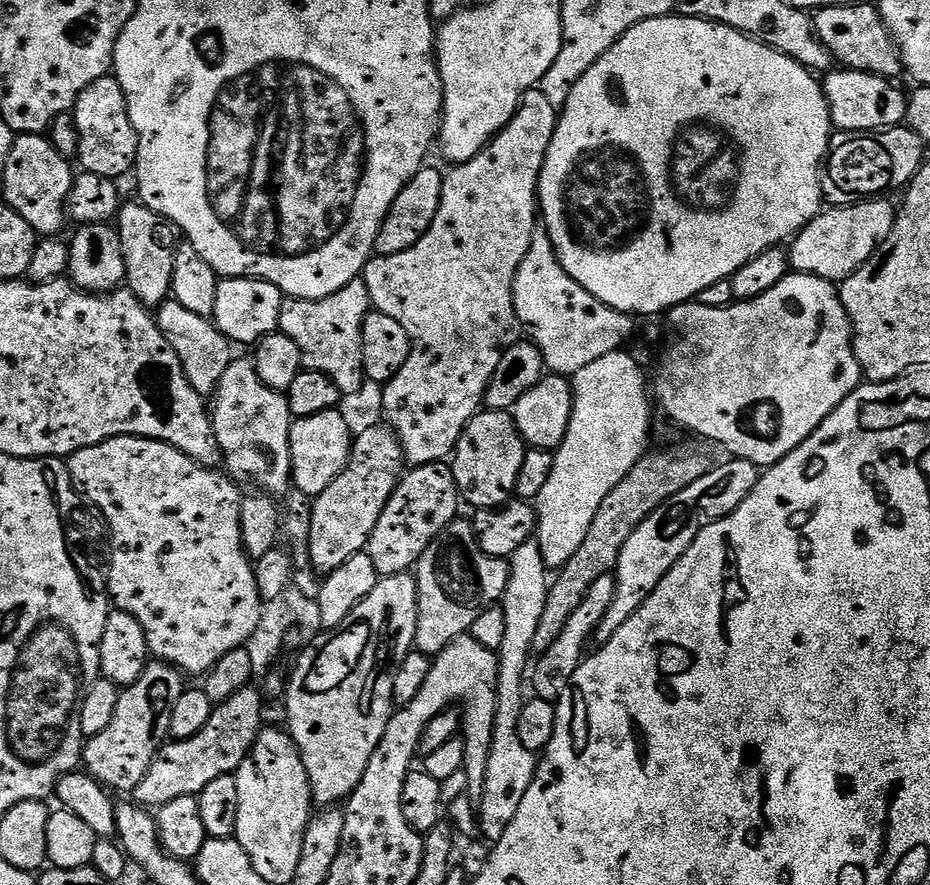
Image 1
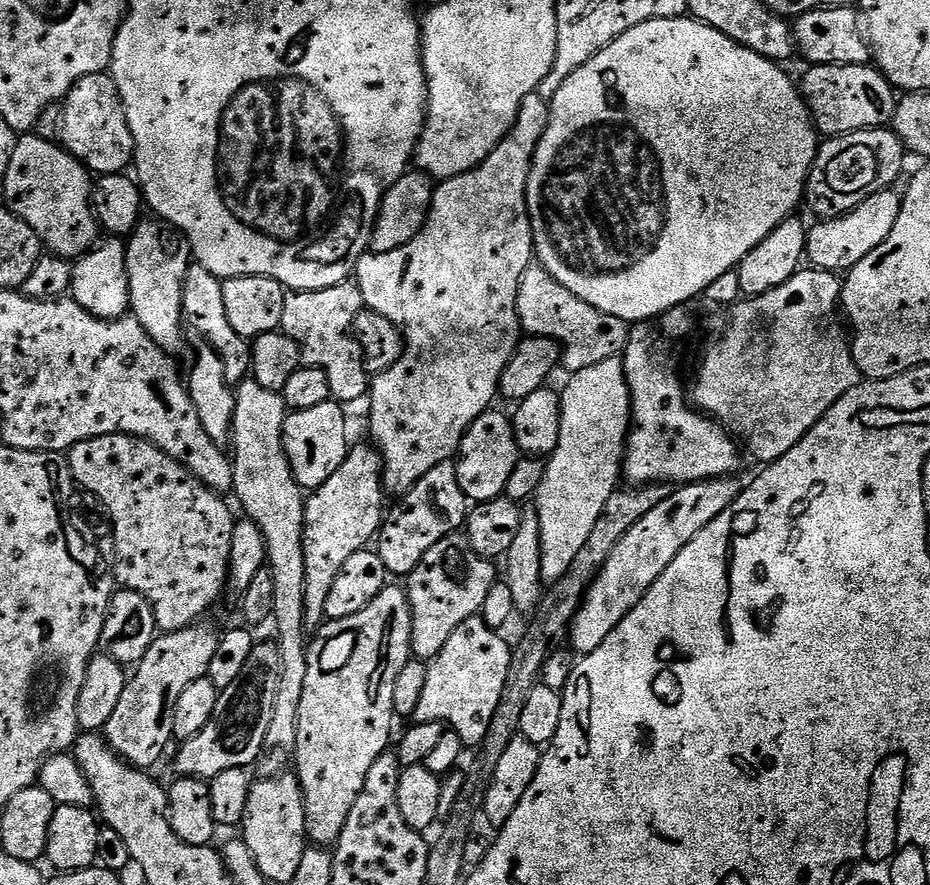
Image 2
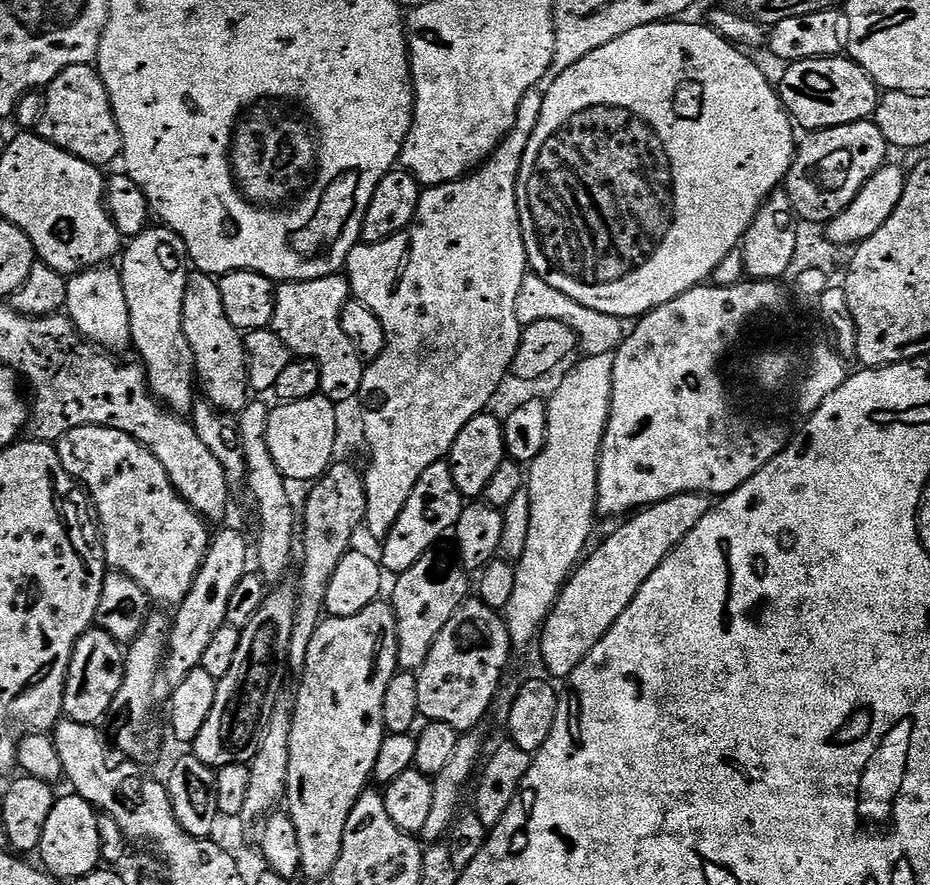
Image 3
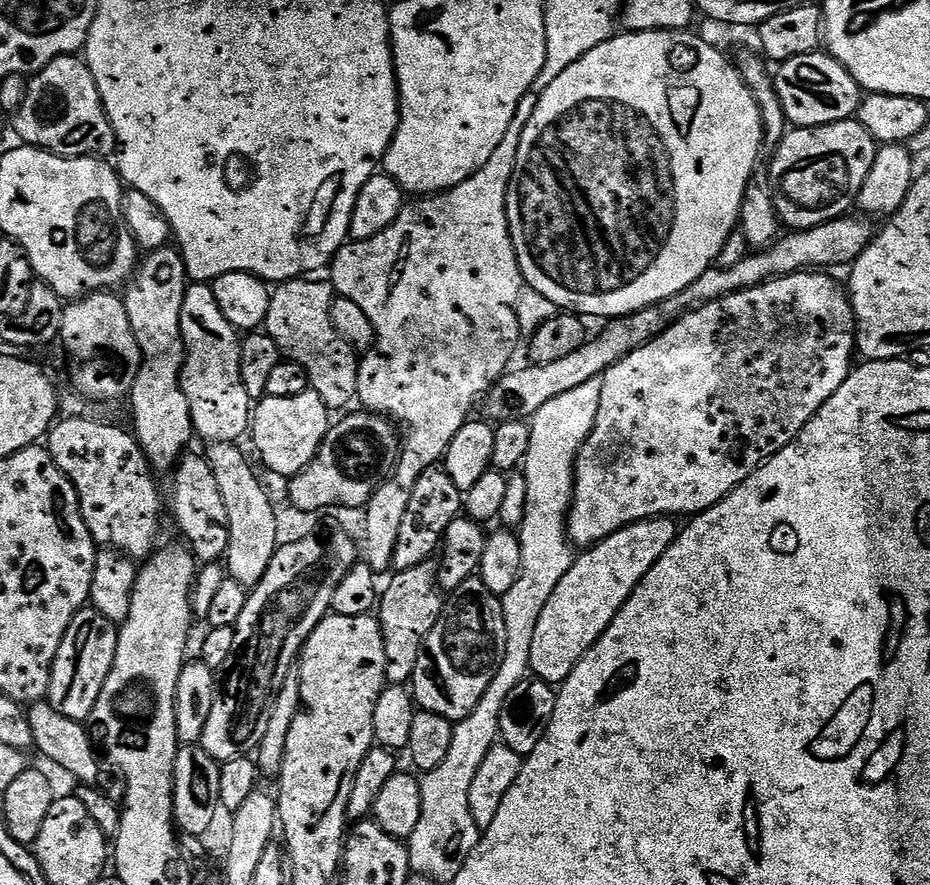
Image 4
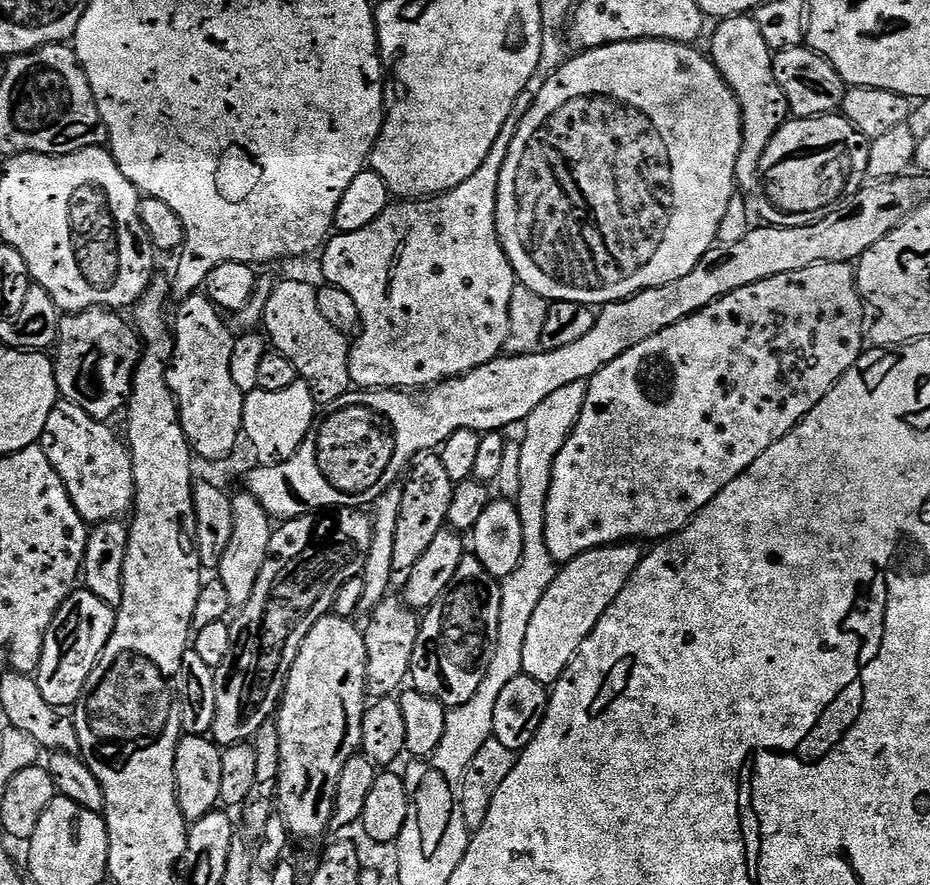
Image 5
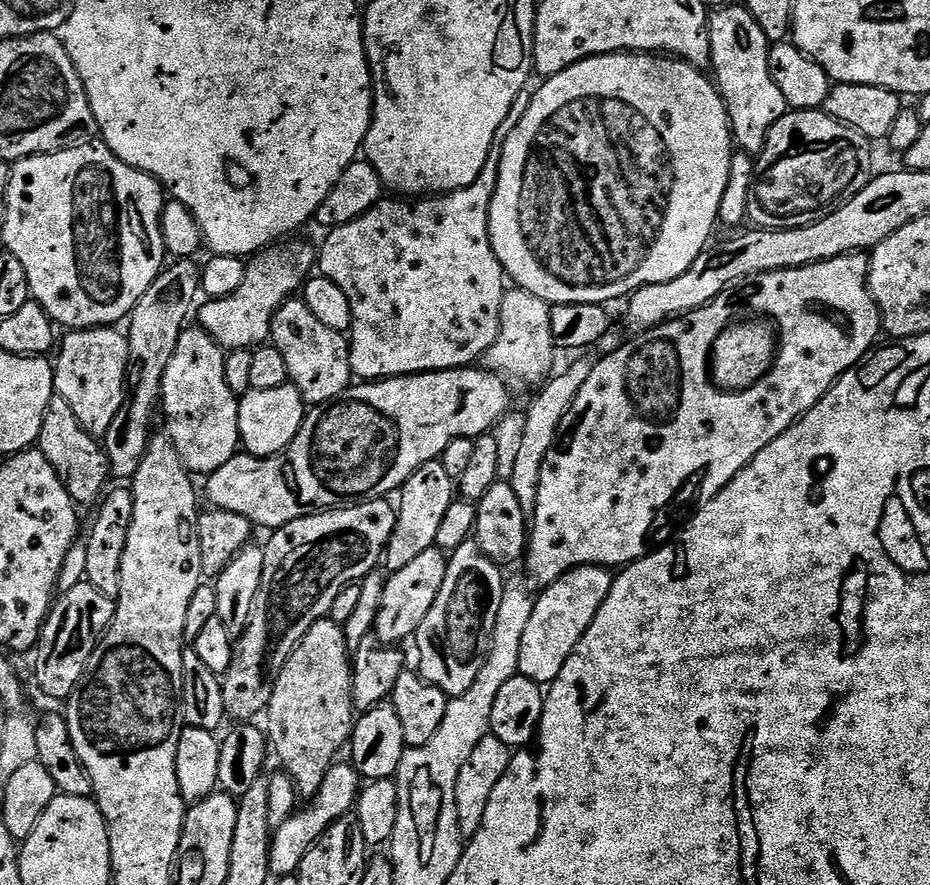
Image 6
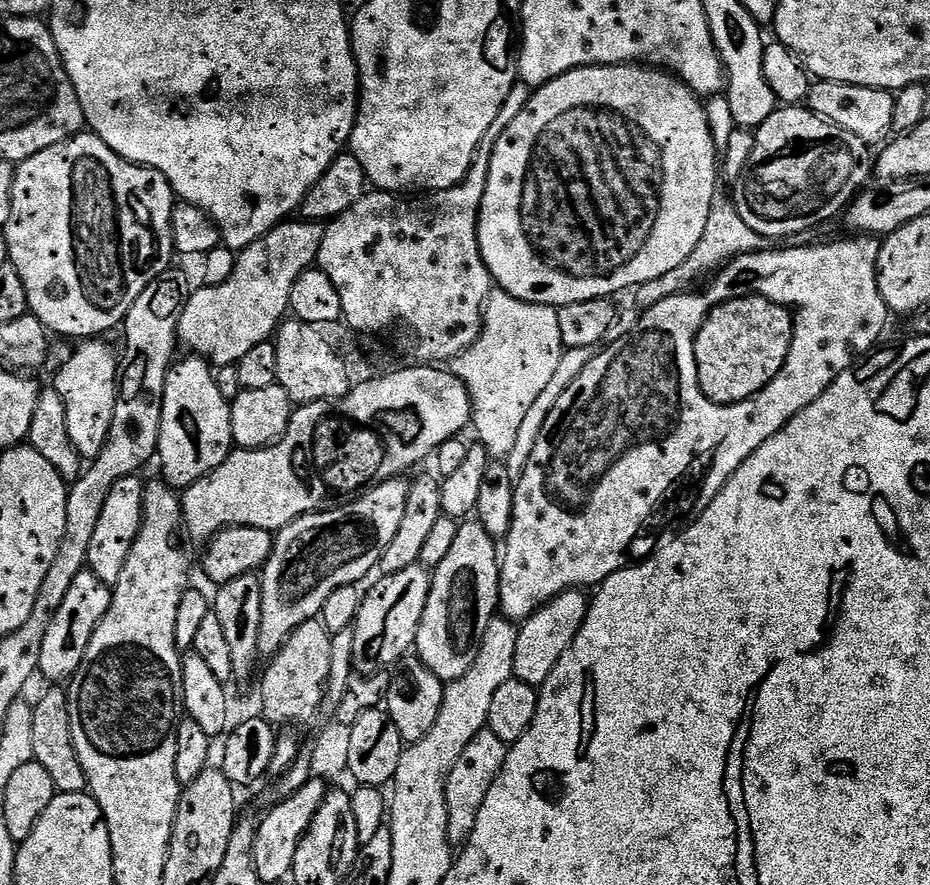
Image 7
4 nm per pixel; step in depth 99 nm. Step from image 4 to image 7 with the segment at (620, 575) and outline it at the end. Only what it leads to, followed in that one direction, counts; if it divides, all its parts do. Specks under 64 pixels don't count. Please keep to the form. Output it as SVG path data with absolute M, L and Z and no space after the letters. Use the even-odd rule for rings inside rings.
M569 590L558 594L549 604L542 605L536 613L523 621L518 628L518 646L514 646L515 679L533 686L539 686L550 678L554 666L566 654L566 650L574 642L578 630L582 630L582 622L588 613L589 597L580 590Z

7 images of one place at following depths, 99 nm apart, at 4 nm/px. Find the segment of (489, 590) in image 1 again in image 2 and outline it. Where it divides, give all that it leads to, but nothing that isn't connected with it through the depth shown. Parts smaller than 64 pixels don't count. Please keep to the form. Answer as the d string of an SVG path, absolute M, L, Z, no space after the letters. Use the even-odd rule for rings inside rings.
M453 534L442 538L430 550L426 550L426 558L418 562L418 566L406 578L406 591L408 594L408 606L412 615L412 656L420 662L430 662L446 646L450 634L466 622L466 618L477 615L483 609L486 602L486 594L498 583L498 568L493 561L476 555L468 547L467 539L463 535Z

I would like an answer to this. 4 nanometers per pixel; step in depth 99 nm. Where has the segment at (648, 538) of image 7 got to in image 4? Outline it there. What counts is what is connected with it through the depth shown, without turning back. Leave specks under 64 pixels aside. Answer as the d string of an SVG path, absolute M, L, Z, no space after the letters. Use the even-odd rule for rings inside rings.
M801 270L799 272L791 272L789 276L778 276L768 280L764 284L756 284L753 288L744 288L741 292L731 292L729 296L722 296L717 300L709 300L707 304L693 307L684 313L678 320L673 320L660 335L653 338L650 342L646 342L638 350L631 352L626 358L619 360L614 366L610 366L605 370L602 379L599 381L600 397L598 398L598 414L594 418L594 430L586 438L586 442L580 447L580 453L576 459L576 477L574 478L574 486L572 487L572 506L568 509L568 539L573 545L591 546L602 542L610 534L614 534L618 530L622 530L626 526L636 524L639 520L654 520L657 516L667 516L669 518L691 518L701 512L712 508L724 496L732 493L749 476L754 474L754 470L759 468L765 460L770 459L774 454L778 454L778 450L782 450L790 442L794 442L800 435L802 426L806 426L806 422L810 422L810 418L819 408L826 403L834 394L834 390L838 390L838 386L842 386L842 382L846 382L848 373L854 367L854 359L852 360L852 352L857 351L856 347L856 316L852 313L852 301L849 293L846 291L845 285L840 284L832 276L824 276L820 270Z

